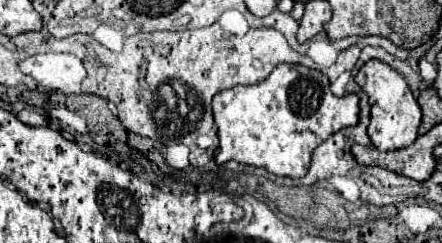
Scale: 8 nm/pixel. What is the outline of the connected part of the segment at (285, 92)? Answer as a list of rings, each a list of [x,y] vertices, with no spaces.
[[[278,64],[274,72],[254,86],[234,86],[222,90],[212,100],[214,122],[218,126],[220,148],[214,154],[218,164],[236,160],[266,168],[276,176],[304,178],[312,152],[332,132],[358,124],[360,104],[356,94],[342,98],[330,92],[330,80],[300,64]]]

